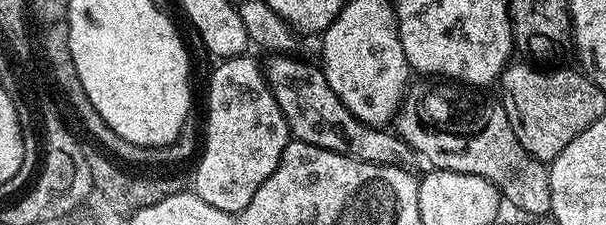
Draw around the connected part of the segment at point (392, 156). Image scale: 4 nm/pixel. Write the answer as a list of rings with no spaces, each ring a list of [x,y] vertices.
[[[276,54],[267,57],[267,62],[264,62],[266,82],[272,96],[276,96],[276,104],[280,104],[280,112],[284,112],[284,120],[293,141],[324,148],[328,152],[346,154],[368,164],[413,167],[416,161],[414,149],[403,138],[389,129],[369,126],[352,116],[352,112],[344,108],[340,96],[332,92],[321,65],[314,63],[313,66],[310,62],[301,62],[294,57],[298,56]]]

